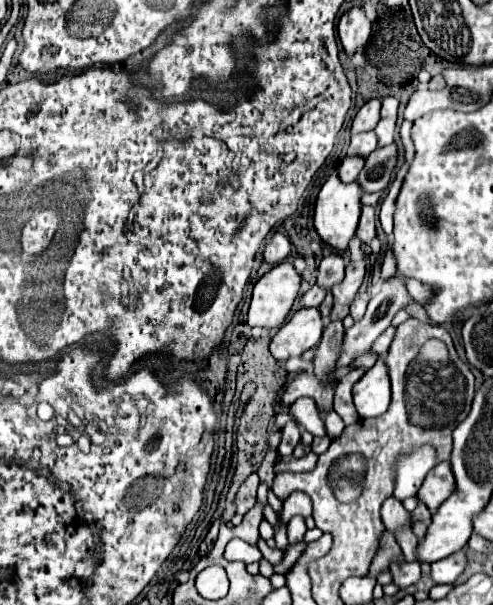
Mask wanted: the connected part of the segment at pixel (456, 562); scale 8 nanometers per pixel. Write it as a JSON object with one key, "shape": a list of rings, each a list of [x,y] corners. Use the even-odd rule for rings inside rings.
{"shape":[[[466,549],[432,563],[432,579],[434,583],[454,583],[458,579],[458,575],[464,571],[466,567]]]}

